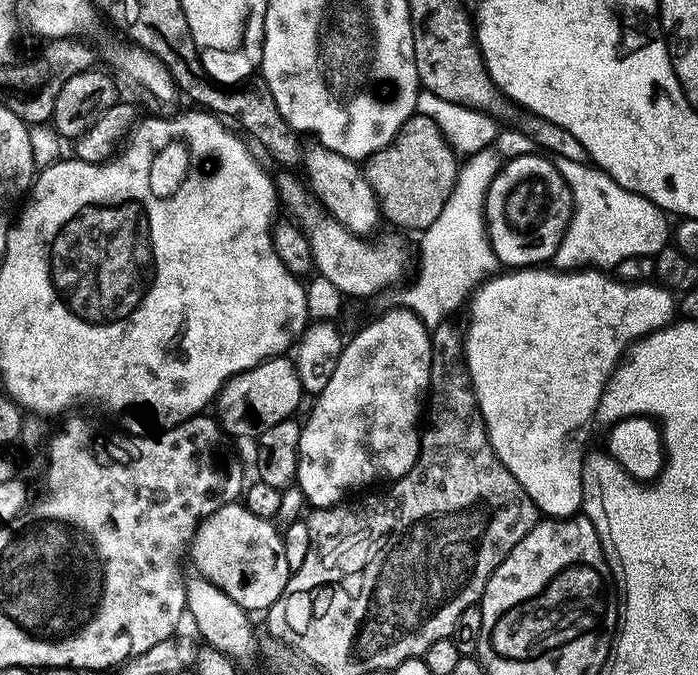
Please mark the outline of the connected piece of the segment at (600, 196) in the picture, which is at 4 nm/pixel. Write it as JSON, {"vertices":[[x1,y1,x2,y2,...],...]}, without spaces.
{"vertices":[[561,156,555,157,554,163,556,169,562,174,562,178,570,186,572,191,572,221,568,224,568,230,562,242,558,246,556,255,554,257,554,264,557,269,560,270,582,270,587,266,597,266,602,270,612,270,615,269,618,262,622,262,622,258,634,258,635,256,655,256,657,257,662,249,670,244,670,224,668,228,669,217,660,209,657,204,650,202,644,196,639,196,634,194,630,190,626,190,622,186,618,186,618,182,614,182,614,178,610,178,607,174,602,171,601,168,593,166,591,163,583,164,582,162,573,162,571,158,562,158]]}

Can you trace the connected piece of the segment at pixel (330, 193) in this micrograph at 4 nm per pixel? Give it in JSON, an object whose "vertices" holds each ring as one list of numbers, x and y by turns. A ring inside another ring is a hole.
{"vertices":[[318,142,313,143,313,148,303,149,302,166,308,174,306,184,319,201,321,209,356,236,371,237,371,232,380,222,382,223,382,215,380,202,376,199,370,182,364,176,363,167,357,161,324,148]]}

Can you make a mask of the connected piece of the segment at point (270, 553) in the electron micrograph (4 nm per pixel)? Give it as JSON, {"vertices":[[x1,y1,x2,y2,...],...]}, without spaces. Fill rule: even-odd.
{"vertices":[[237,502,227,504,218,509,214,514,210,514,200,524,200,529,196,532,195,539,192,540,190,549,190,560,196,563,195,571,201,576,205,576,218,590,230,594,238,606,242,606,249,614,267,613,268,608,286,590,286,582,290,575,290,569,286,562,286,550,284,549,284,538,279,527,270,520,258,518,258,514,250,514,250,510,245,508,243,503]]}

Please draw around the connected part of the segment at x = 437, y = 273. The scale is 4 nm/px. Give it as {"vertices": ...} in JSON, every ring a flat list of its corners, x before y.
{"vertices":[[495,147,483,148,471,153,468,161,460,164,460,173,456,176,454,190,450,190,450,198,446,198,446,206,442,206,442,214,430,222,428,228,423,229,420,240,420,269,416,272,416,281,401,294,400,300,405,309,413,312,428,329,438,327,449,319,448,315,469,299,469,296,478,288,481,282,489,279,490,274,495,273,498,261,492,243,488,241,488,226,484,222,484,203,490,182,499,174,502,167,502,159,496,153]]}

